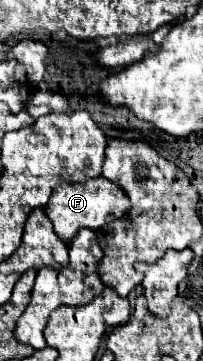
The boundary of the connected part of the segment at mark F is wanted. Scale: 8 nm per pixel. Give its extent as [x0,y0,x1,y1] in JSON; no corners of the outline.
[45,177,131,241]

